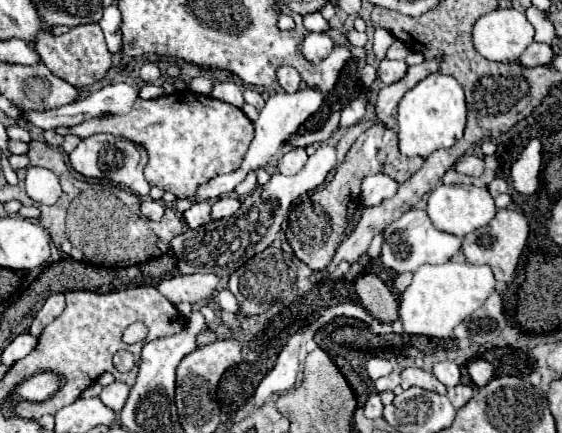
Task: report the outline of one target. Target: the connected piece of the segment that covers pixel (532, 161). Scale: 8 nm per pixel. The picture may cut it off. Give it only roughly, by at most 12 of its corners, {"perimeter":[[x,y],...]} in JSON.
{"perimeter":[[530,140],[512,164],[512,180],[494,178],[488,192],[534,194],[542,144]]}

